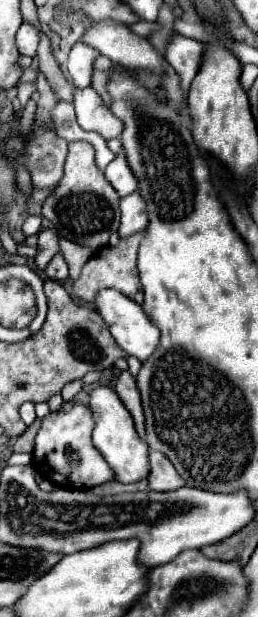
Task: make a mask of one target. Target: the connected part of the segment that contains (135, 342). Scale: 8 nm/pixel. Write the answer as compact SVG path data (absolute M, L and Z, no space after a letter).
M101 290L97 294L97 300L95 300L95 306L97 306L97 312L103 314L113 338L119 342L119 346L123 350L127 350L127 354L139 358L141 362L145 362L159 346L159 328L153 324L153 320L145 314L145 310L129 300L127 296L123 296L121 292L115 292L115 290Z

